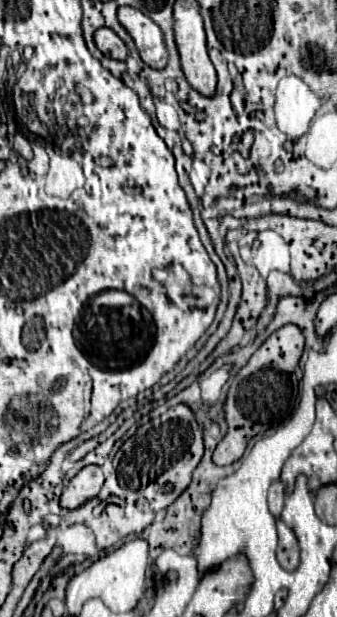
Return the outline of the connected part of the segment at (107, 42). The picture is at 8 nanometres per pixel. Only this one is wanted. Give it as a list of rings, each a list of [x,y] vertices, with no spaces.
[[[98,29],[94,33],[94,41],[96,41],[96,47],[106,55],[106,57],[112,57],[112,59],[118,59],[118,61],[126,61],[128,57],[128,49],[124,45],[124,41],[110,29]]]

